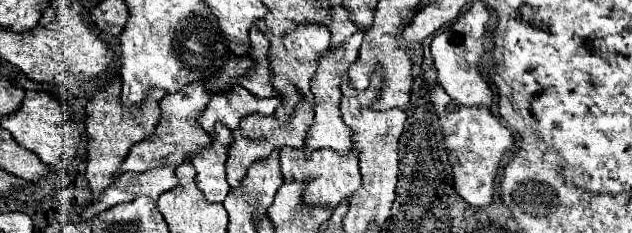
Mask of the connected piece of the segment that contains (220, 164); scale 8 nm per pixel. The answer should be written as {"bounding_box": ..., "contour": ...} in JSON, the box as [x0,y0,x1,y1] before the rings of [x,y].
{"bounding_box":[191,128,233,202],"contour":[[[219,128],[219,132],[215,132],[213,136],[211,148],[207,148],[203,156],[191,160],[191,164],[197,170],[195,176],[197,188],[203,192],[207,202],[223,202],[231,190],[225,174],[225,164],[229,158],[231,144],[233,144],[231,132],[227,128]]]}

